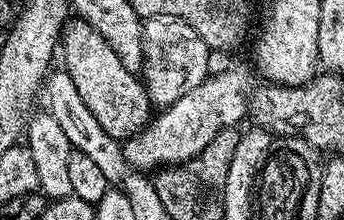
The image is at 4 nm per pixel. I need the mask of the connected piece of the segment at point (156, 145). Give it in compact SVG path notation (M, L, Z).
M234 64L220 74L208 76L180 100L165 107L141 133L125 139L121 145L128 164L143 172L154 172L159 168L179 166L204 152L222 130L235 127L236 122L247 117L249 94L256 84L253 69L248 68Z

